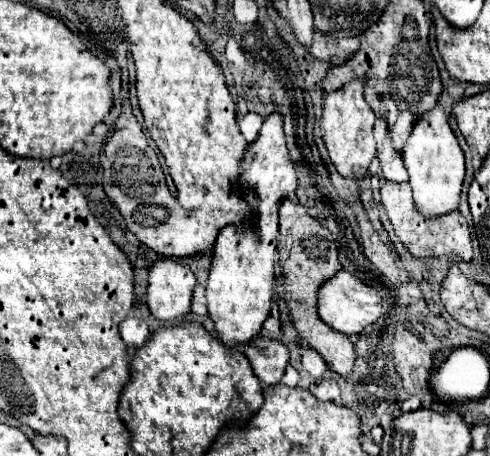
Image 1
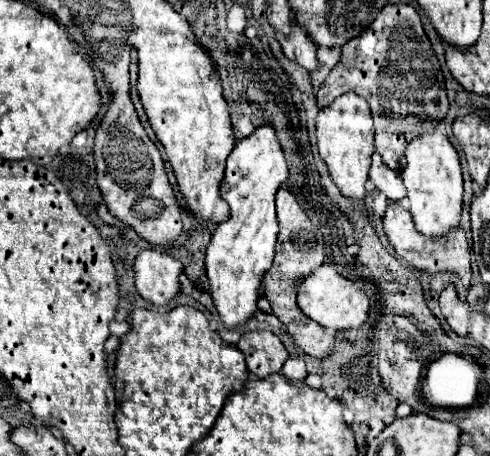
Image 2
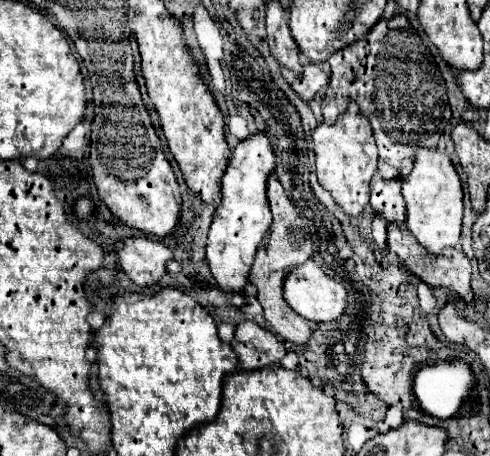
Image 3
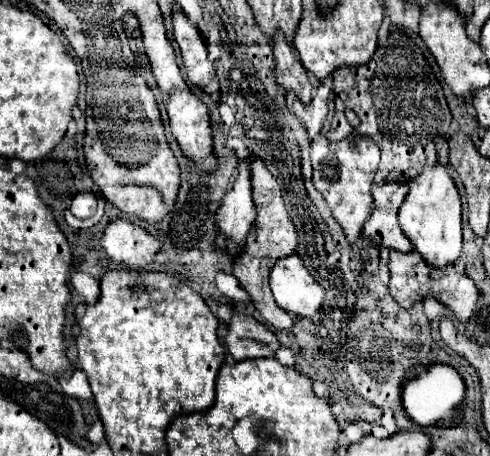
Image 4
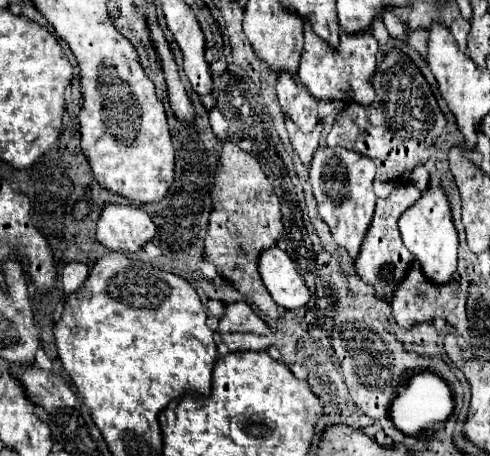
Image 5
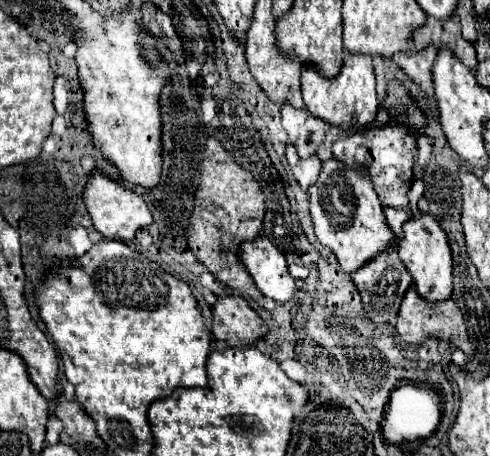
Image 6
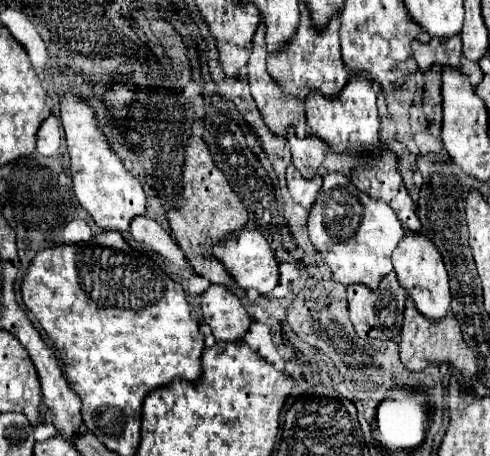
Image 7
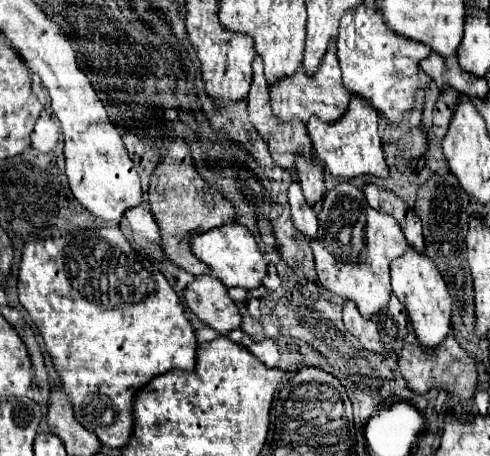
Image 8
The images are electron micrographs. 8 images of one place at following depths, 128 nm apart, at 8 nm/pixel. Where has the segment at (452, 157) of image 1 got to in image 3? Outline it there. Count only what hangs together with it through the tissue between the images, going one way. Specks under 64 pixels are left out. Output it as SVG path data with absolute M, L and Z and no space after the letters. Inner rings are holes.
M418 148L412 172L402 178L402 194L406 200L406 228L432 254L456 246L462 224L462 182L446 152L440 148Z

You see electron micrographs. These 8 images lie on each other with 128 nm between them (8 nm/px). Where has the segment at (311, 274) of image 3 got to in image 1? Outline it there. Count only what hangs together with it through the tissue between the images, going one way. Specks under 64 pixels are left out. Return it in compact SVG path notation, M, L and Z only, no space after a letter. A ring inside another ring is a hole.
M342 270L322 286L320 298L318 298L318 314L334 330L348 334L350 338L356 338L358 334L364 332L366 326L374 324L380 318L380 314L382 314L382 294L376 288L364 284L360 278Z

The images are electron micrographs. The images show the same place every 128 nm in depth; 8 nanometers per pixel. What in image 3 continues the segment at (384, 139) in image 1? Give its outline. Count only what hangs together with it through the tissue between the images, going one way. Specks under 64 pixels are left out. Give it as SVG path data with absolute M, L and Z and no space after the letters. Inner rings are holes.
M376 172L370 182L370 204L376 212L382 212L388 222L404 224L404 196L400 188L400 180L386 180Z

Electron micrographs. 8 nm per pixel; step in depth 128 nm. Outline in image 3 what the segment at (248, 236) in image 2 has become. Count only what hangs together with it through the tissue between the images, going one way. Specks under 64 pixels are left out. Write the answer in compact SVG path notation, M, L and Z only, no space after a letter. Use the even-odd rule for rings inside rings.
M256 132L242 140L228 162L228 168L222 176L222 204L216 210L208 232L206 258L210 272L218 282L218 288L230 296L244 296L248 284L248 272L256 256L256 248L264 244L268 230L272 226L270 204L266 196L268 176L276 170L276 154L266 132Z

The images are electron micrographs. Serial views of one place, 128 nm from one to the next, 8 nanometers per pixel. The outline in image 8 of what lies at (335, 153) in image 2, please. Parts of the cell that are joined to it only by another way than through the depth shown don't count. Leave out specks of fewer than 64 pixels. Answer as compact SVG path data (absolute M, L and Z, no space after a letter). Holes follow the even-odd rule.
M338 182L326 190L324 204L318 212L318 236L310 240L316 260L316 272L324 288L344 300L354 300L360 314L370 318L388 304L390 296L390 262L404 254L408 242L392 216L376 212L366 202L362 190L350 182Z

